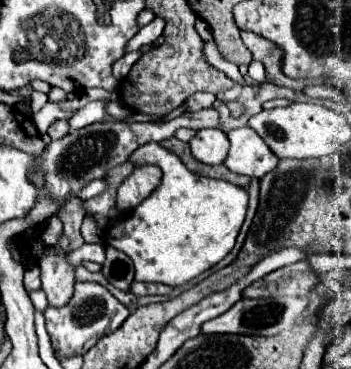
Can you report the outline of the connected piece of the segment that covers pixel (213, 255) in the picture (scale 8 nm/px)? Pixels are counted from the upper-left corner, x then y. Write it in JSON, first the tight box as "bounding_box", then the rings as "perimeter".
{"bounding_box":[106,143,248,287],"perimeter":[[[148,143],[148,145],[138,147],[130,155],[128,161],[134,167],[156,165],[162,169],[162,181],[156,187],[156,191],[152,195],[148,195],[148,199],[144,199],[144,203],[134,207],[128,215],[122,215],[114,223],[114,227],[108,231],[110,239],[106,239],[106,245],[116,247],[118,251],[126,253],[134,261],[136,281],[164,283],[170,287],[178,287],[178,285],[184,285],[190,279],[198,277],[206,269],[214,267],[232,251],[236,235],[244,223],[246,205],[248,205],[248,193],[244,189],[240,189],[228,181],[222,181],[222,179],[208,179],[208,177],[200,177],[200,175],[188,171],[174,153],[160,147],[158,143]]]}

